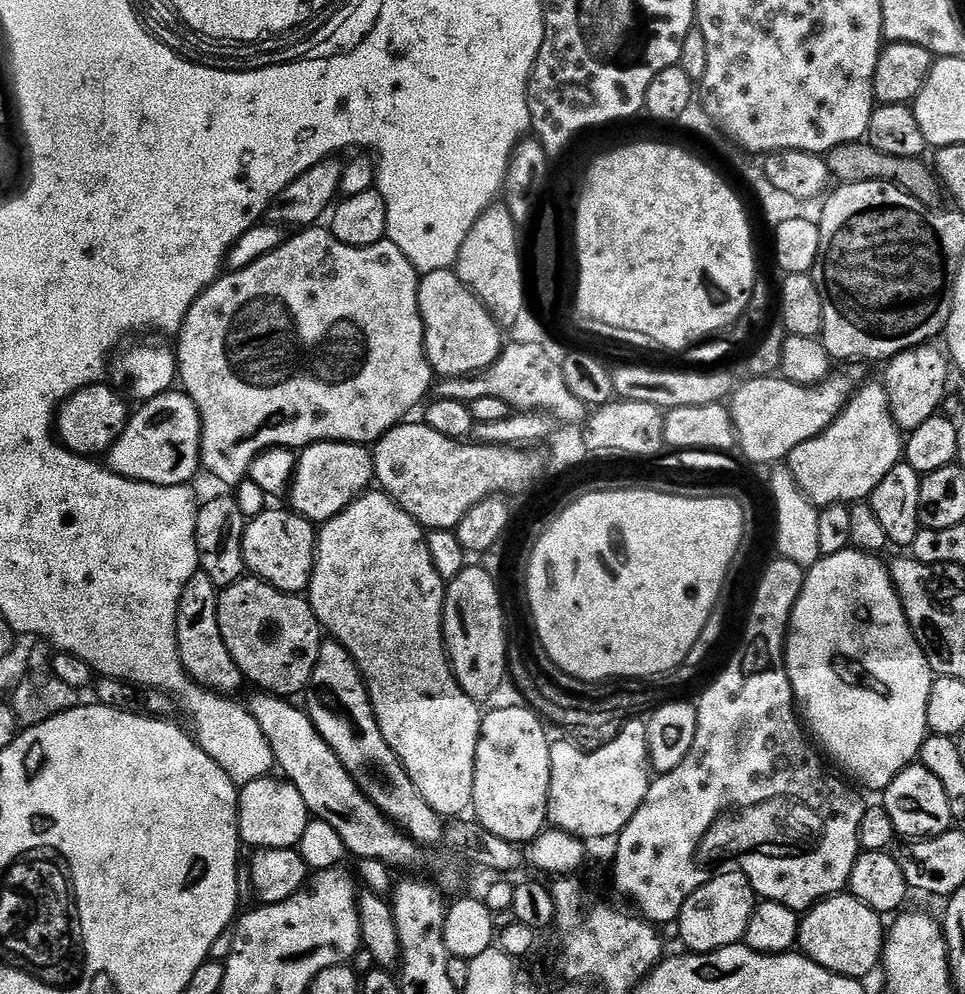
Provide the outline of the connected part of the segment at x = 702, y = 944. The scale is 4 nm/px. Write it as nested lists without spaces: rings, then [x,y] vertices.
[[[741,872],[713,876],[710,882],[706,882],[701,888],[694,890],[690,898],[686,898],[680,911],[678,929],[680,928],[681,942],[688,947],[685,949],[695,954],[713,952],[731,944],[741,943],[757,903],[756,891]]]

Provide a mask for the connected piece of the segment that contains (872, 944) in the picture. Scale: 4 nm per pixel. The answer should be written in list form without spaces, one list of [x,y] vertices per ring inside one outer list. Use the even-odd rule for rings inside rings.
[[[851,894],[829,896],[821,900],[820,903],[813,904],[807,912],[803,913],[800,922],[799,951],[815,964],[821,964],[826,970],[836,972],[839,976],[865,978],[864,976],[870,975],[875,968],[877,971],[882,960],[886,924],[880,920],[883,920],[881,913],[866,906],[857,896]]]

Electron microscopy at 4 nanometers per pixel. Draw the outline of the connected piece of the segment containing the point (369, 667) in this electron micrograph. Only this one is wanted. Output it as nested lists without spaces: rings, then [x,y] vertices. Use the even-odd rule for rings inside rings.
[[[369,490],[356,497],[344,511],[338,513],[332,520],[323,521],[316,537],[316,562],[312,566],[312,576],[308,579],[306,599],[314,610],[316,621],[321,629],[337,644],[354,658],[364,685],[368,688],[368,701],[372,704],[372,713],[376,716],[378,726],[382,730],[382,738],[394,750],[394,754],[402,762],[406,774],[414,782],[414,786],[422,794],[427,804],[439,812],[441,817],[456,816],[459,812],[468,812],[472,802],[472,787],[474,786],[474,766],[476,765],[476,747],[480,741],[480,721],[482,708],[477,701],[470,699],[460,688],[456,675],[452,673],[452,665],[448,662],[448,649],[444,646],[444,589],[446,582],[435,570],[431,561],[430,550],[426,542],[425,529],[410,514],[406,514],[390,499],[383,490]]]

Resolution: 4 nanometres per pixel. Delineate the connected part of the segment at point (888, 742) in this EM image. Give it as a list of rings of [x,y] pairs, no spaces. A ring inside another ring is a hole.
[[[845,550],[833,556],[817,559],[817,564],[812,569],[810,567],[807,569],[800,597],[788,621],[788,635],[784,645],[784,665],[792,683],[795,703],[802,713],[803,723],[811,735],[812,732],[816,735],[815,743],[817,745],[820,743],[824,747],[823,755],[825,757],[828,755],[842,771],[849,772],[861,784],[861,786],[859,785],[861,789],[869,788],[870,791],[880,794],[890,786],[890,782],[894,782],[894,778],[903,768],[908,767],[919,757],[920,747],[924,745],[924,737],[929,735],[926,706],[930,698],[934,673],[931,666],[928,665],[928,659],[922,646],[918,646],[918,642],[910,630],[900,596],[892,584],[889,569],[885,565],[883,568],[874,557],[867,556],[864,552],[852,551]]]

